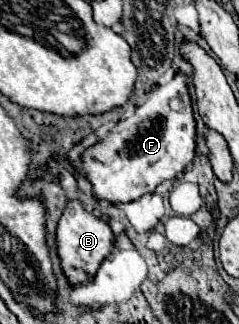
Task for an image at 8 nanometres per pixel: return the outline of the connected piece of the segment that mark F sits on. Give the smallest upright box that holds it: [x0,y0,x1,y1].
[74,72,196,204]

